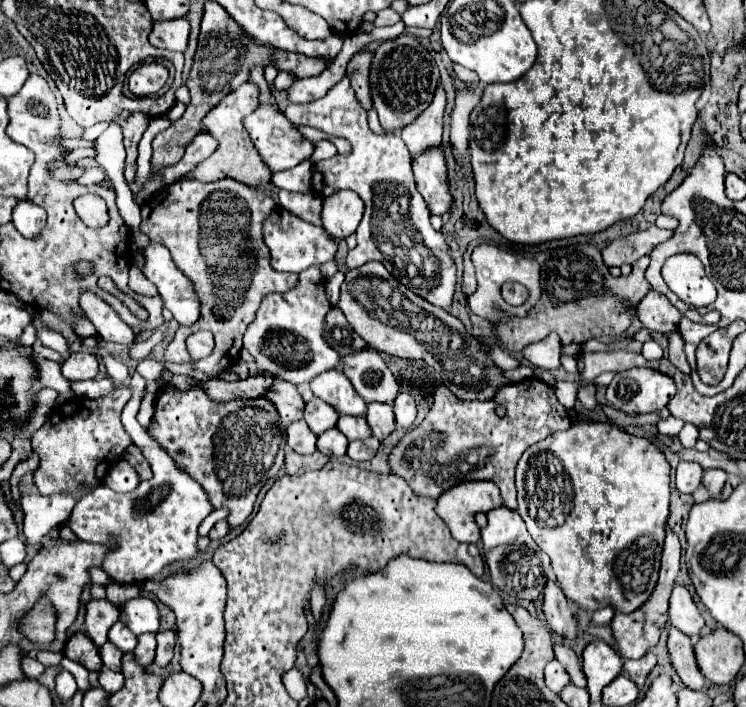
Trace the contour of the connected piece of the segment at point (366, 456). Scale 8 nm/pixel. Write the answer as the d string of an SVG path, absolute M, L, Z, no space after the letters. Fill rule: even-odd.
M375 436L365 438L365 440L353 440L349 442L347 456L355 462L367 462L377 454L377 448L379 448L379 440Z

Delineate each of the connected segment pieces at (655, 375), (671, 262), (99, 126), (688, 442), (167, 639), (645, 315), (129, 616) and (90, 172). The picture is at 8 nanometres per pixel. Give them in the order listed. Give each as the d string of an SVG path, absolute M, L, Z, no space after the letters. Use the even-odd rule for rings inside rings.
M631 368L619 372L607 386L607 400L627 414L657 412L675 396L671 376L651 368Z
M689 252L675 254L663 264L663 280L687 304L703 308L715 302L715 286L707 278L701 260Z
M98 122L97 124L85 129L83 137L85 140L96 140L107 129L108 126L109 122Z
M685 424L685 426L683 426L683 430L681 430L681 434L679 434L681 444L683 444L685 448L693 448L693 446L695 446L695 442L697 442L697 438L699 438L697 428L695 428L693 424Z
M171 630L157 634L157 656L155 656L157 666L161 666L161 668L169 666L173 652L175 652L175 640L177 640L177 636Z
M651 290L637 306L639 320L643 322L645 328L655 330L655 332L671 332L677 328L681 314L673 304L659 292Z
M139 596L129 600L123 608L121 608L121 616L119 620L129 626L129 630L135 636L141 634L157 634L159 632L159 610L155 606L155 602L151 598Z
M90 168L85 170L84 174L77 180L81 185L97 185L105 180L105 173L99 168Z

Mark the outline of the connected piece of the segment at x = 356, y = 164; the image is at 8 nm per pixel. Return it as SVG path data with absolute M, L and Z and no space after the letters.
M349 78L335 84L329 94L307 104L287 104L285 116L291 122L319 128L331 136L351 142L351 154L339 154L313 166L313 188L327 198L335 190L353 190L365 202L365 214L357 228L357 246L349 250L347 268L359 268L371 260L381 262L401 284L433 306L449 308L457 286L457 268L451 258L445 234L431 226L431 212L419 196L411 172L411 154L397 134L377 136L367 126L367 112L361 108Z

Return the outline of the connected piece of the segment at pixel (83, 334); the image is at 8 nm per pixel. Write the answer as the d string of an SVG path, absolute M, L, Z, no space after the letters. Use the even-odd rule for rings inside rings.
M79 320L75 326L75 334L79 338L97 338L97 330L93 328L93 324L89 320Z

